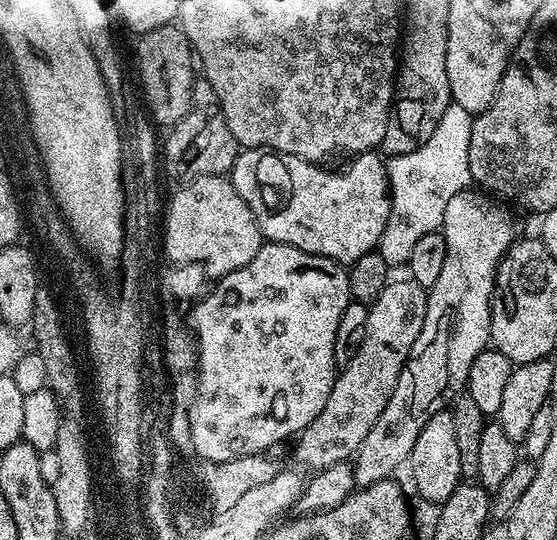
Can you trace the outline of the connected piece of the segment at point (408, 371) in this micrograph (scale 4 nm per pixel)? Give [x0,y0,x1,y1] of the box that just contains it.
[352,187,518,486]

